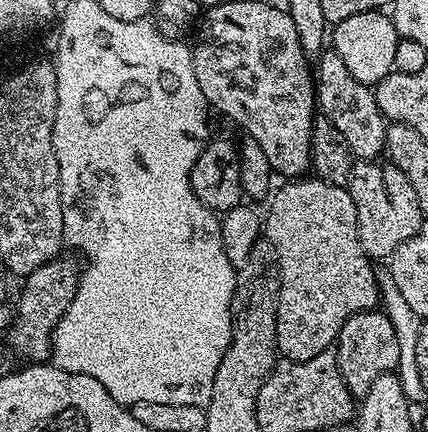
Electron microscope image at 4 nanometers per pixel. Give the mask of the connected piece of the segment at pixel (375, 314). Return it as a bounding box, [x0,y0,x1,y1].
[333,308,401,399]

